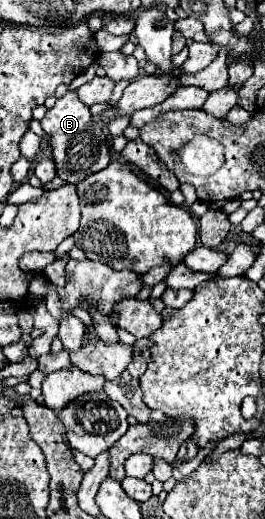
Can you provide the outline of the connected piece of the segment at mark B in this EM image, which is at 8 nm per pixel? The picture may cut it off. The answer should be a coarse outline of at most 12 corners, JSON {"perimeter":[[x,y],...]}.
{"perimeter":[[68,91],[40,121],[56,175],[80,183],[104,169],[110,143]]}

